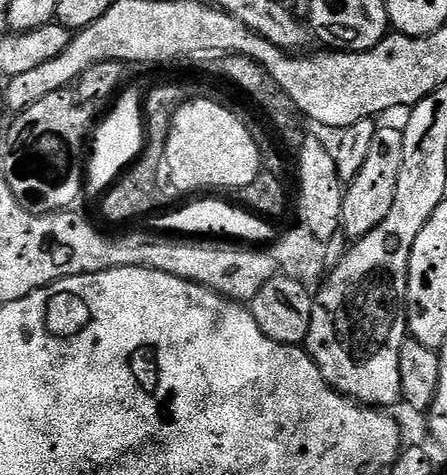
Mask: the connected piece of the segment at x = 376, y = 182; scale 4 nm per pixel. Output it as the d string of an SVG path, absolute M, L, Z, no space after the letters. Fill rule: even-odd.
M377 128L374 140L370 143L370 151L366 155L366 163L362 163L362 171L353 181L347 182L340 216L340 228L349 239L366 236L386 215L390 215L390 207L394 207L394 195L398 187L398 171L402 167L402 143L404 134L398 131Z

